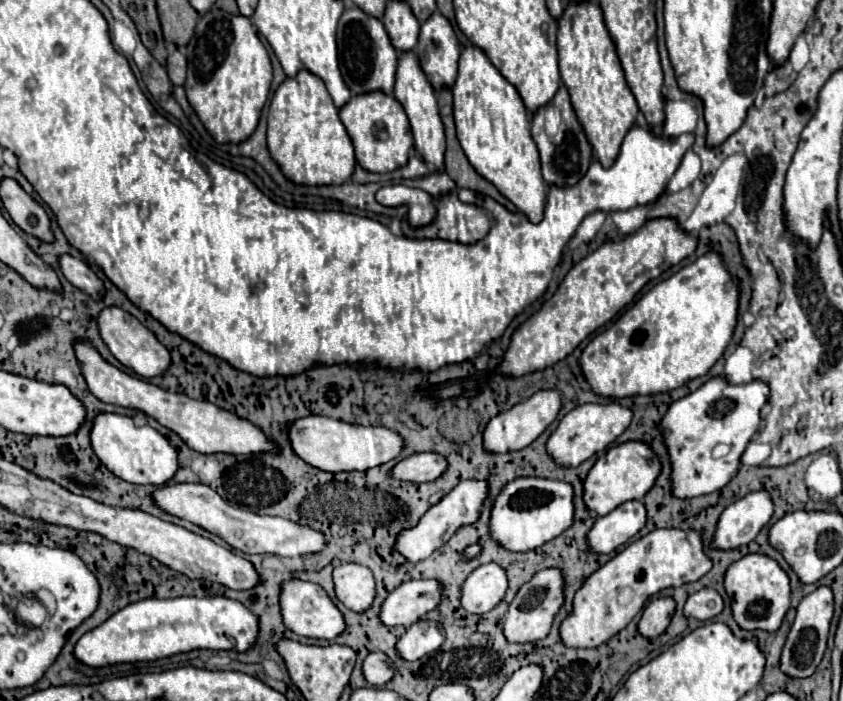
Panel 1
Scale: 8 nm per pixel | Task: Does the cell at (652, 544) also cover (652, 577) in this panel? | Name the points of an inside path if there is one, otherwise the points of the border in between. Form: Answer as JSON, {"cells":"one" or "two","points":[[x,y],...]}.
{"cells":"one","points":[[647,560]]}

